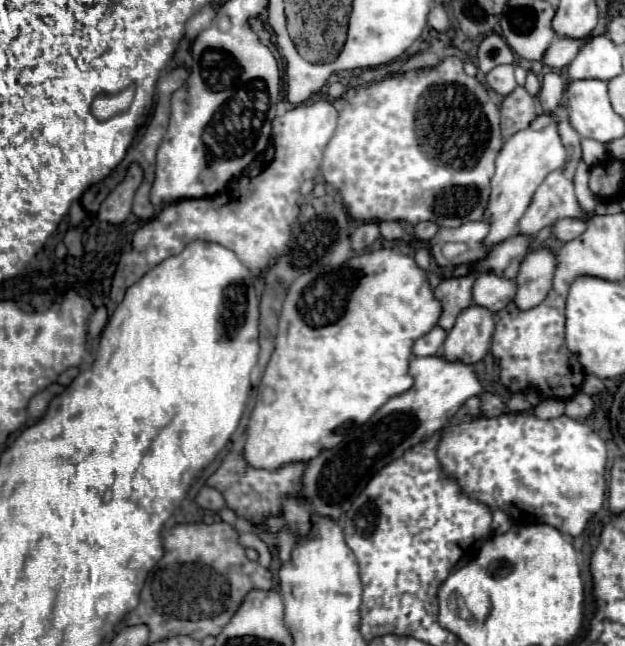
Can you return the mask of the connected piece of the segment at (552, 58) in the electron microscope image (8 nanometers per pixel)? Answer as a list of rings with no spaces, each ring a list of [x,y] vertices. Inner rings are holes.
[[[555,38],[553,44],[547,48],[547,54],[543,54],[543,64],[549,68],[563,68],[567,66],[575,54],[579,52],[579,48],[587,42],[585,40],[571,40],[571,38]]]

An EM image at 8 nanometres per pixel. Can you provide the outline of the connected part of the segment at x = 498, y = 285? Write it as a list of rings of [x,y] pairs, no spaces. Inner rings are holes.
[[[483,272],[473,286],[473,304],[487,306],[491,314],[497,314],[515,296],[515,280],[505,280],[493,272]]]

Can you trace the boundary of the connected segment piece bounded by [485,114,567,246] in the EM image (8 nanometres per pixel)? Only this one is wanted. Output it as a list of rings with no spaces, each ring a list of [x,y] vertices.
[[[549,114],[537,116],[527,130],[513,134],[503,144],[495,162],[497,168],[491,178],[491,196],[485,210],[485,222],[491,222],[491,230],[487,234],[487,246],[495,246],[517,232],[517,222],[525,214],[533,192],[539,188],[545,176],[559,170],[565,160],[567,160],[565,148],[559,140],[555,120]]]

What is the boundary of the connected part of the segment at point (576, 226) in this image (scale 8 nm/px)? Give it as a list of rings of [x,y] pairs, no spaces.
[[[563,218],[563,220],[553,222],[551,228],[553,228],[553,238],[557,238],[561,242],[569,242],[585,230],[585,222],[583,220],[573,220],[573,218]]]

